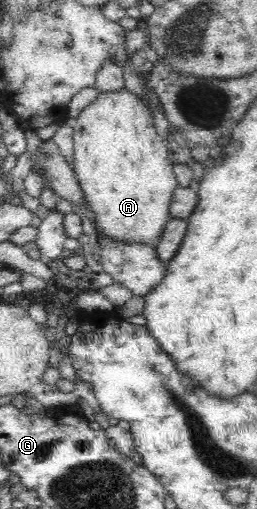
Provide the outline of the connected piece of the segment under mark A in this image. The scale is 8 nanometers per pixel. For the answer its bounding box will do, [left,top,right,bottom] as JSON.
[73,89,179,247]

